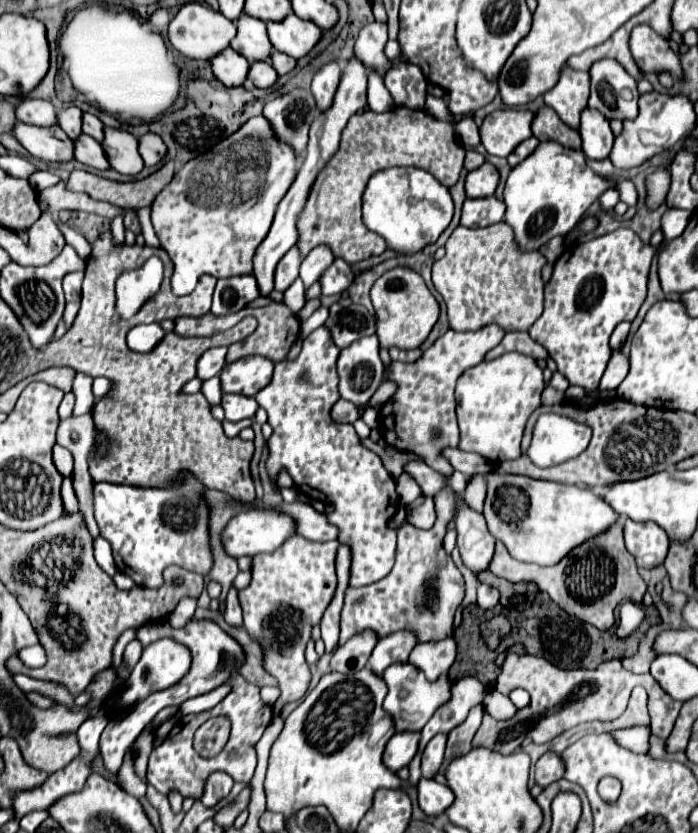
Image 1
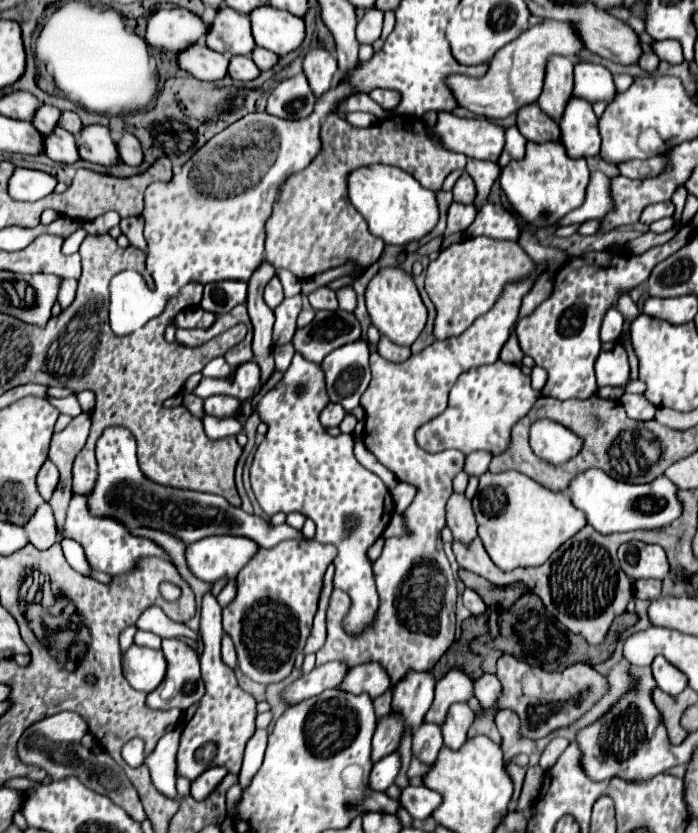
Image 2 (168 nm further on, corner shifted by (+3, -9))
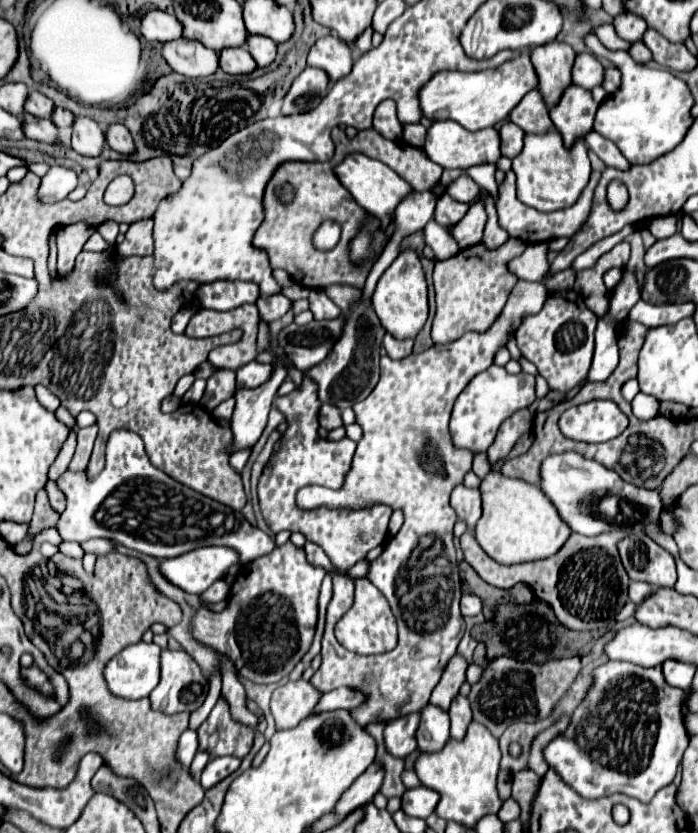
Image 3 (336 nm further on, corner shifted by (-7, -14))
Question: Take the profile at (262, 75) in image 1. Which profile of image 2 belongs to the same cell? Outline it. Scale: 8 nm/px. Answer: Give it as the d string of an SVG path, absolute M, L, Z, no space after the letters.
M234 55L230 57L230 65L228 65L228 75L232 79L240 79L240 81L252 81L260 75L260 69L252 63L250 57L244 55Z

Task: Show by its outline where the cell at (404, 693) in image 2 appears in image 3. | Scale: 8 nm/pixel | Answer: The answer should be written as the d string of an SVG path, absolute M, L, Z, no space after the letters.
M420 712L410 714L410 716L400 716L398 720L390 720L384 730L384 740L386 748L394 756L408 756L410 752L416 750L416 730L420 724Z

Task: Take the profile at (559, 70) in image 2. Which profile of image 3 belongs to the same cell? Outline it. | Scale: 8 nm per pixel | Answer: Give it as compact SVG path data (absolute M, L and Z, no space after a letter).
M550 42L550 44L538 46L532 50L532 64L534 64L538 80L540 80L540 92L544 88L544 102L548 108L554 108L554 104L558 104L562 92L572 84L574 56L576 56L576 52L568 44L562 44L562 42Z

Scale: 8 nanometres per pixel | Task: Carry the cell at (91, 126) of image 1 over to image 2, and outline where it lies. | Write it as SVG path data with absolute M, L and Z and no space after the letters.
M62 111L62 113L60 113L60 119L58 119L58 127L62 127L62 129L70 131L72 135L76 135L76 133L80 133L82 121L80 121L80 117L78 117L76 113L72 113L72 111Z

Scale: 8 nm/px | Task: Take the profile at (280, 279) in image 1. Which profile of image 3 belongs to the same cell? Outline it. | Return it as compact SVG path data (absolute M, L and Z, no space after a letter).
M284 294L260 296L256 304L258 304L258 310L260 310L260 318L266 320L266 322L282 318L292 308L292 302Z

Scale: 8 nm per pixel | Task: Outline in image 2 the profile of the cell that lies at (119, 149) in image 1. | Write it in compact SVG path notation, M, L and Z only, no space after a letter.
M84 125L76 135L78 155L84 161L92 161L104 167L118 163L116 141L110 137L110 131L102 125Z

